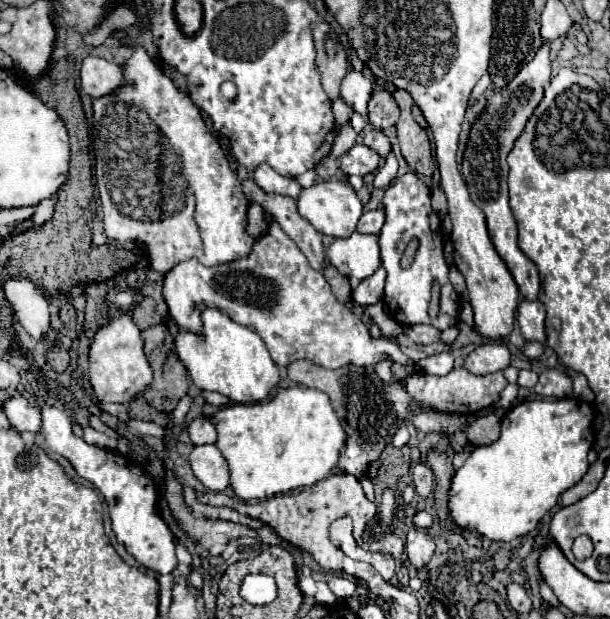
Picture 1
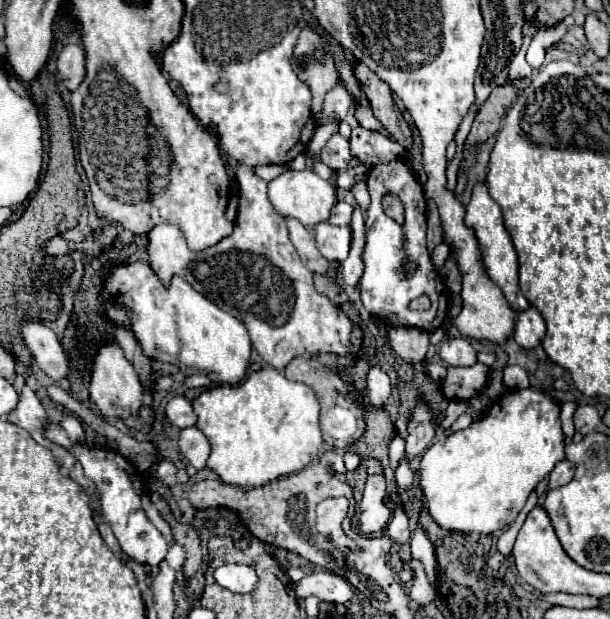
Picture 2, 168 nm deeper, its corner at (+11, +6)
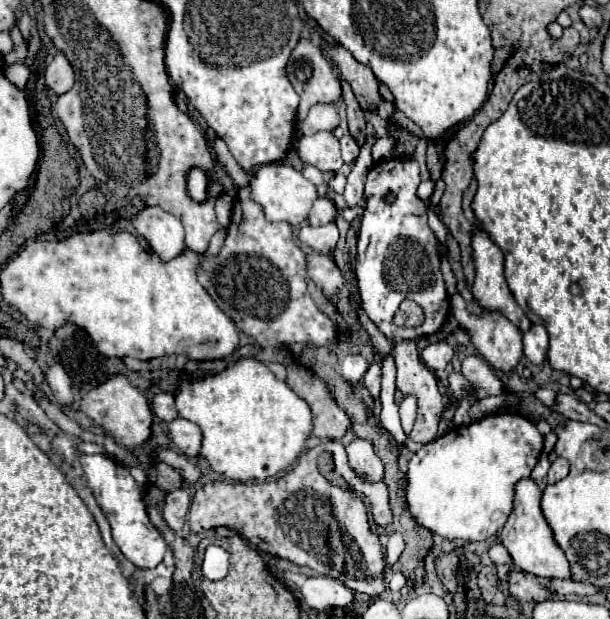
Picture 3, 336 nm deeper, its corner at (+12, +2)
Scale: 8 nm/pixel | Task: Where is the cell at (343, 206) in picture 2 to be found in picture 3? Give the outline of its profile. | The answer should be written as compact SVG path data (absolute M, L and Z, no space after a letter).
M318 198L310 210L310 216L308 216L308 224L312 226L322 226L322 224L328 224L328 222L334 222L336 218L336 206L334 202L330 202L328 198Z

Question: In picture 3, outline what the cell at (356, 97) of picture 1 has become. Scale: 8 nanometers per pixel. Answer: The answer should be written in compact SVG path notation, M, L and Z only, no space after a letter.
M316 104L310 108L306 120L300 124L304 136L312 136L320 130L334 130L340 124L338 108L334 104Z

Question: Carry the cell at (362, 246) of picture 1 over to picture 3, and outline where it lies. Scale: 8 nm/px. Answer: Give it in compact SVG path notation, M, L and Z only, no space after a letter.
M334 222L328 226L300 226L298 240L318 254L330 254L338 242L338 228Z

